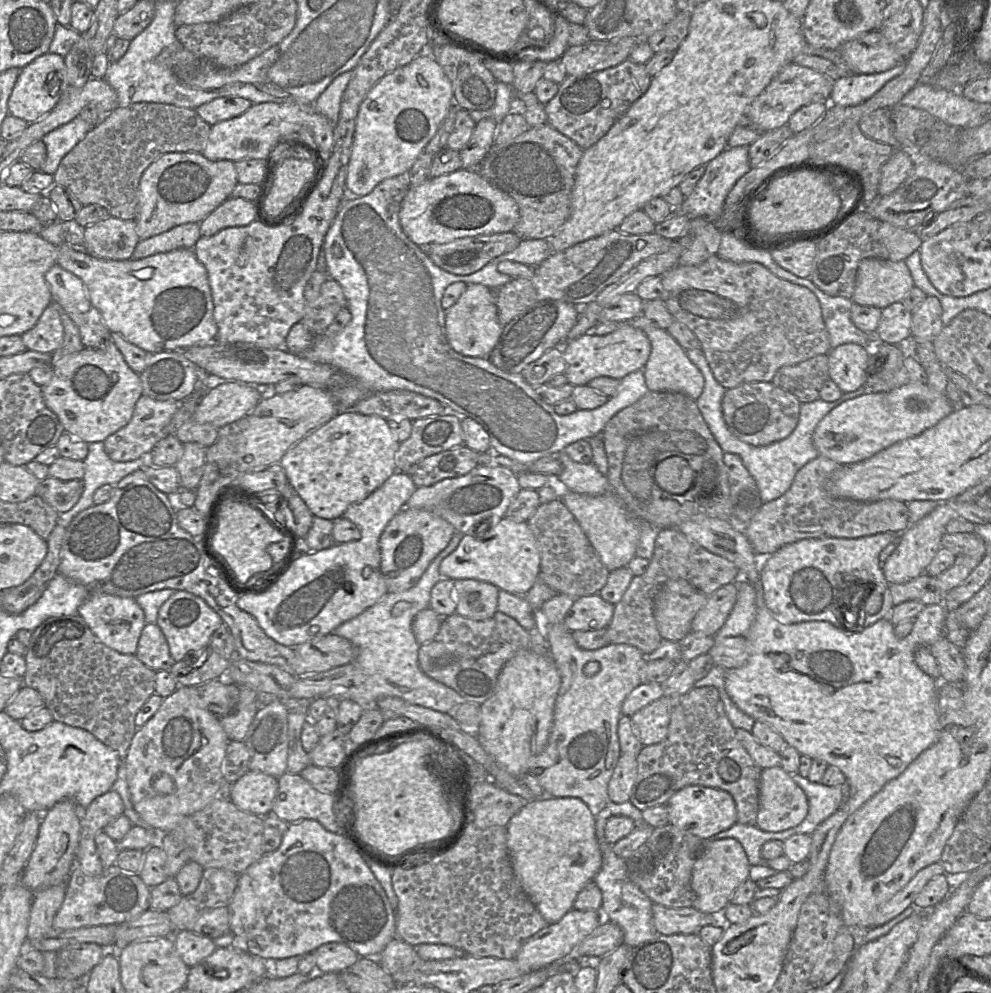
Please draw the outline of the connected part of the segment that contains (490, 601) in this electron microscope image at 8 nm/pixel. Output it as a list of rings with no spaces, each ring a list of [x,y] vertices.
[[[455,580],[456,613],[476,621],[491,618],[498,611],[499,590],[495,585],[485,581]]]

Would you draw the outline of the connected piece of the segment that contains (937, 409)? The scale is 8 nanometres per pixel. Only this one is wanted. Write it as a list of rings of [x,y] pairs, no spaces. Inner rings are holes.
[[[906,384],[889,392],[868,392],[831,410],[817,424],[813,443],[821,456],[839,465],[853,464],[921,434],[953,411],[946,394],[933,390],[928,384]]]

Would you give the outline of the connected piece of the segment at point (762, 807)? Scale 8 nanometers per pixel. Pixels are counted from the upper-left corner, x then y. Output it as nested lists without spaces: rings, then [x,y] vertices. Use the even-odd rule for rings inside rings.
[[[781,766],[762,770],[756,826],[767,832],[799,825],[809,810],[803,789]]]

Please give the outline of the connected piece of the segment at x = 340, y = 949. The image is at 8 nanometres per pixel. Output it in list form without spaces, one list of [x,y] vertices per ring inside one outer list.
[[[326,943],[312,952],[316,958],[316,970],[320,973],[339,973],[353,965],[360,957],[342,943]]]

